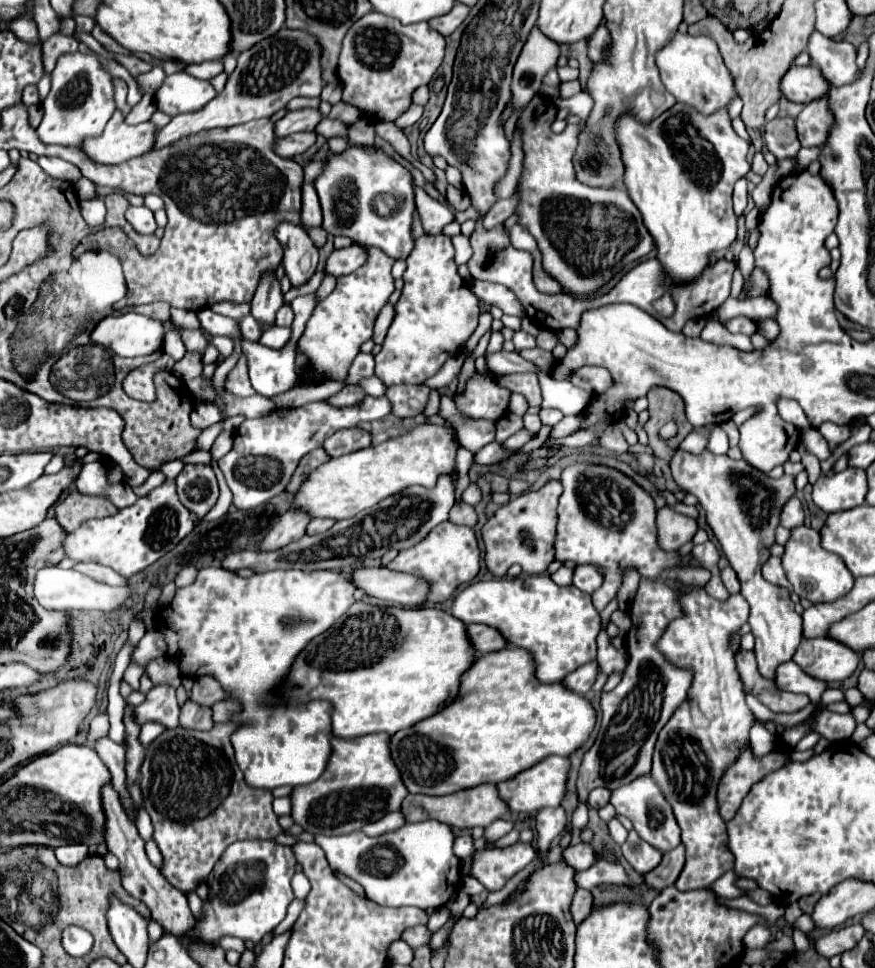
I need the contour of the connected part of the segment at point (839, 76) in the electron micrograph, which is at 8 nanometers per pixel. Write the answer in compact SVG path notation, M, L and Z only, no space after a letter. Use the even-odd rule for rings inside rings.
M814 31L808 41L808 53L812 57L812 65L820 67L822 75L830 81L832 87L848 85L858 77L854 63L856 47L848 41L836 41Z

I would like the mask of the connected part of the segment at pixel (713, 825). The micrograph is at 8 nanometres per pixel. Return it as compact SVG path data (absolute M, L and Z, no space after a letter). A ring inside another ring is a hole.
M694 587L692 591L684 591L678 597L678 603L682 607L682 617L674 619L662 637L656 643L656 649L664 655L668 663L672 663L678 669L690 669L694 673L692 685L688 689L688 697L670 721L662 727L656 747L654 747L654 765L652 765L652 779L660 787L664 799L670 803L674 817L682 829L682 845L686 847L686 865L676 879L674 887L678 891L694 891L694 889L706 889L710 887L718 877L722 877L726 871L734 867L734 855L730 853L726 845L726 821L720 817L720 805L718 805L718 785L724 777L724 773L736 763L736 759L746 751L748 747L748 735L754 723L762 723L766 729L774 735L784 732L782 725L776 723L764 723L754 717L754 713L748 709L744 697L744 683L740 679L740 673L736 669L736 651L732 647L732 635L740 631L744 623L748 623L750 607L742 595L730 595L728 601L718 601L706 593L706 589Z

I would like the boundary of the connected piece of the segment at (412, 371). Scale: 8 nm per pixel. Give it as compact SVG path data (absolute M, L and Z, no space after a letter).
M422 235L416 239L414 251L406 259L408 269L404 273L404 289L394 305L394 321L388 329L388 335L382 343L382 351L374 355L376 369L374 375L384 385L400 385L400 383L424 383L432 377L446 359L458 353L458 345L462 345L478 325L478 297L470 291L468 283L458 275L454 263L454 245L446 235Z

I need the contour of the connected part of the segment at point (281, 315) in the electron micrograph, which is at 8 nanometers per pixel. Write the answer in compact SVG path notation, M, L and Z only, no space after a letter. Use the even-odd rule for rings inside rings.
M282 305L282 307L278 309L278 313L276 313L276 325L280 325L280 327L290 327L292 321L294 321L294 311L292 311L292 307L290 307L290 305Z

